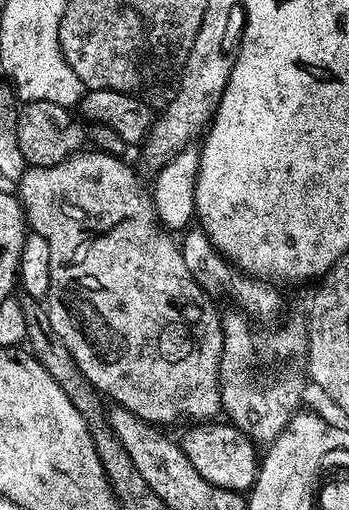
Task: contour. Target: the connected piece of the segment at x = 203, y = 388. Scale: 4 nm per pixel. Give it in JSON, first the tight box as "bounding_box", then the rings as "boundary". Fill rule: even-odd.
{"bounding_box":[17,150,223,426],"boundary":[[[80,150],[74,156],[57,162],[57,166],[28,167],[17,181],[19,203],[23,205],[23,215],[30,231],[41,234],[45,242],[49,242],[49,294],[45,301],[45,311],[55,333],[61,342],[71,351],[81,374],[87,382],[95,387],[108,401],[118,407],[128,408],[134,416],[147,421],[152,426],[164,426],[179,420],[182,416],[192,416],[192,421],[207,422],[220,415],[219,402],[219,359],[223,356],[223,322],[221,312],[215,309],[216,301],[197,286],[193,274],[189,274],[189,266],[185,266],[180,245],[175,244],[166,231],[161,230],[155,218],[155,206],[150,195],[139,189],[135,172],[127,165],[126,159],[110,156],[94,150]]]}

